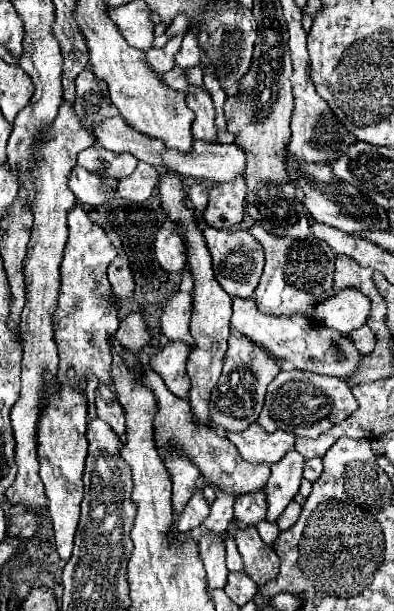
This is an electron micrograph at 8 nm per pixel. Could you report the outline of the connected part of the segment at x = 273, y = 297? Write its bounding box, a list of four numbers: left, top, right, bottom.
[247,225,335,317]

